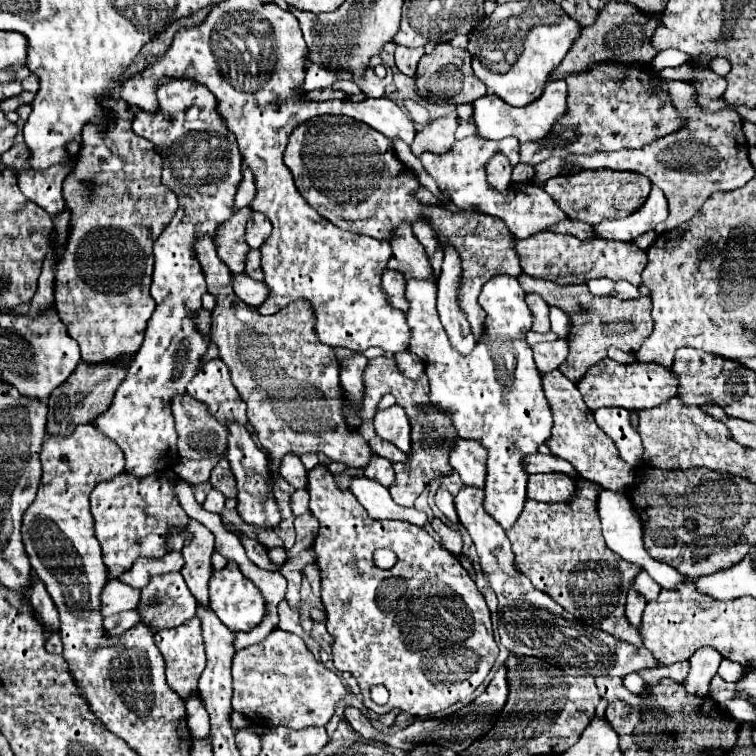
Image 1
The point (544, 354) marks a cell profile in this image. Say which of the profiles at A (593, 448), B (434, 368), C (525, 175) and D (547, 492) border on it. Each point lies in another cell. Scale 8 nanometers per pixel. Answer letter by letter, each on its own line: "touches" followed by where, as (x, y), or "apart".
A: touches (550, 371)
B: touches (534, 361)
C: apart
D: apart

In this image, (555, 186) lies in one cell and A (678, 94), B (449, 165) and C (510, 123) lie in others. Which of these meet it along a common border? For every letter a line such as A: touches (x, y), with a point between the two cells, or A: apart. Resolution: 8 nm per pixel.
A: touches (620, 170)
B: touches (555, 202)
C: apart

